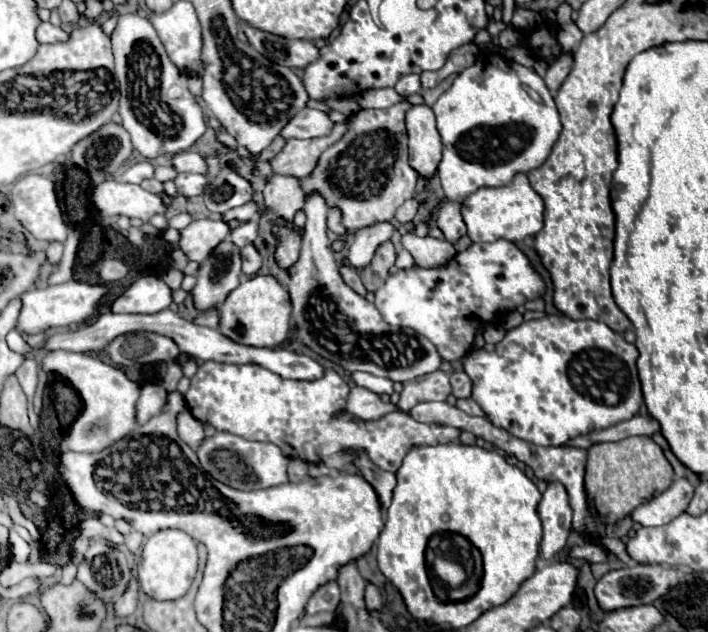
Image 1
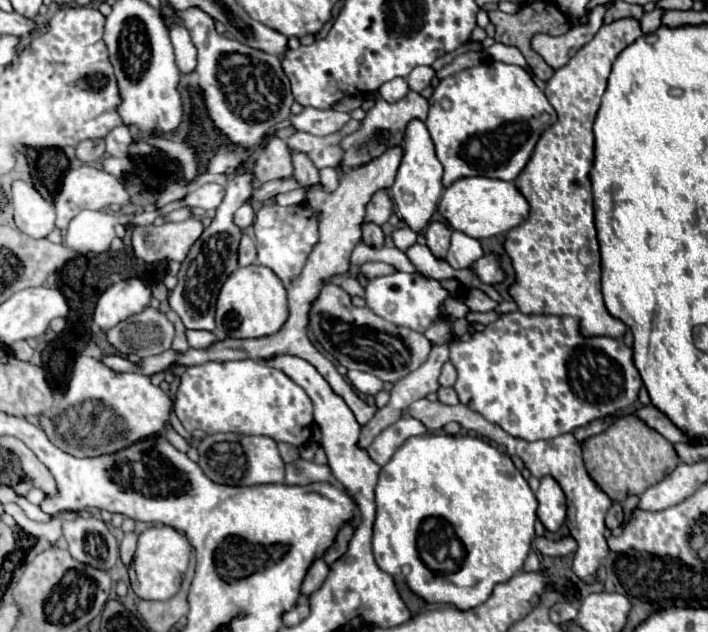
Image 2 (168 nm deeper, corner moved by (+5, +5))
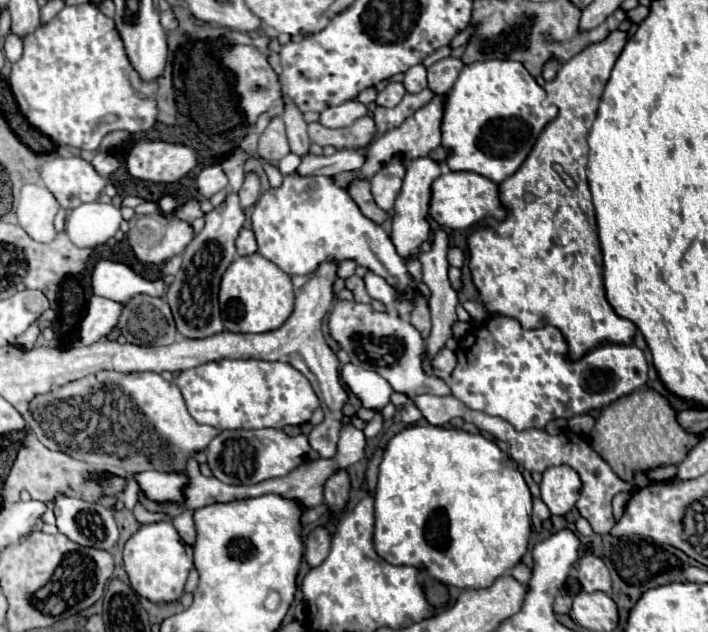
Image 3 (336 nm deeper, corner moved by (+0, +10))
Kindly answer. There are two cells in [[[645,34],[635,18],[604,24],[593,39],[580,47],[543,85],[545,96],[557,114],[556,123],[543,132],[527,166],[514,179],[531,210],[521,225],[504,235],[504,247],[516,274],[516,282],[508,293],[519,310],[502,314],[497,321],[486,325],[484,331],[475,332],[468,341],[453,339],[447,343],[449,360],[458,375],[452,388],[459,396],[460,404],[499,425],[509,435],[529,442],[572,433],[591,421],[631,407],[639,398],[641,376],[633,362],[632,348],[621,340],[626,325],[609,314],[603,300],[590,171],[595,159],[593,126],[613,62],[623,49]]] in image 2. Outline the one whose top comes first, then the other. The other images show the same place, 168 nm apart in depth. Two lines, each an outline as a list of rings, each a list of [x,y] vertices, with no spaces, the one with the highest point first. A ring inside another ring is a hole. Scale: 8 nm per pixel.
[[[635,18],[617,19],[617,21],[604,24],[593,39],[580,47],[564,67],[554,71],[551,79],[543,85],[543,90],[557,114],[556,123],[543,132],[527,166],[521,171],[519,177],[514,179],[517,189],[527,199],[531,210],[521,225],[513,227],[504,235],[506,238],[504,247],[516,274],[516,282],[509,288],[508,293],[517,303],[518,311],[521,313],[579,318],[581,333],[585,337],[600,335],[620,339],[627,329],[623,321],[609,314],[603,300],[600,246],[595,227],[590,171],[595,159],[593,126],[613,62],[623,49],[645,34],[641,30],[639,20]]]
[[[517,310],[513,313],[502,314],[497,321],[486,325],[484,329],[484,331],[475,332],[468,341],[453,339],[447,343],[450,351],[449,360],[455,366],[458,375],[455,386],[452,388],[459,396],[460,404],[467,405],[472,411],[480,413],[487,421],[499,425],[501,429],[504,429],[506,433],[513,435],[513,437],[526,439],[529,442],[553,439],[565,433],[572,433],[575,429],[587,426],[587,424],[596,419],[615,415],[615,413],[631,407],[638,401],[642,380],[633,362],[632,348],[627,347],[621,338],[617,339],[600,335],[585,337],[581,333],[581,322],[577,317],[525,314]]]

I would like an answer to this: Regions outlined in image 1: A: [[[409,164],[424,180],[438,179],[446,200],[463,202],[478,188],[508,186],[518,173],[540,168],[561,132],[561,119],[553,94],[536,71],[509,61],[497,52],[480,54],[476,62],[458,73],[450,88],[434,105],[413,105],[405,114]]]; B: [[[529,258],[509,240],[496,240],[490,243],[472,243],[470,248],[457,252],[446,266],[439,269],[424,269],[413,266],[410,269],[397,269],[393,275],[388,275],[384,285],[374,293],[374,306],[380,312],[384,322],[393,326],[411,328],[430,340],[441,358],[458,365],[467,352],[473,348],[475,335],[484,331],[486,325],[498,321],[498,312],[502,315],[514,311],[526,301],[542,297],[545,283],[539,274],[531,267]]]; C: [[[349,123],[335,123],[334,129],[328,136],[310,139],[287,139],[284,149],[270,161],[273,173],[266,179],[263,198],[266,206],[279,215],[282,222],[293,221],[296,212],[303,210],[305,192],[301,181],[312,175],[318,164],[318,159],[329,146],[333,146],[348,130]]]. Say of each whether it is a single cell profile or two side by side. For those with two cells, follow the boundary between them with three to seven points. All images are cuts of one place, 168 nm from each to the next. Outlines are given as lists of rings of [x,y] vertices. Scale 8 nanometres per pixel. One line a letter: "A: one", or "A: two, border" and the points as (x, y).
A: two, border (432, 107), (436, 129), (442, 144), (441, 160), (437, 166), (436, 178)
B: one
C: two, border (273, 173), (282, 172), (302, 179)

